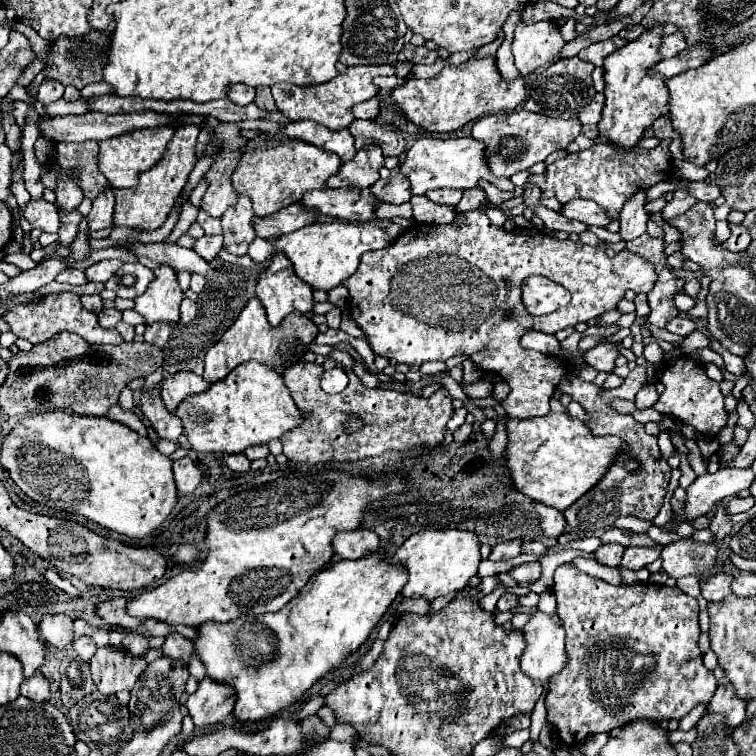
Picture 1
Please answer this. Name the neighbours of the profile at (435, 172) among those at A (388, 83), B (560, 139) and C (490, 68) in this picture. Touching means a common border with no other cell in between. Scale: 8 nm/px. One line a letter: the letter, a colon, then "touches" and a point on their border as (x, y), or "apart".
A: apart
B: touches (486, 158)
C: touches (440, 135)

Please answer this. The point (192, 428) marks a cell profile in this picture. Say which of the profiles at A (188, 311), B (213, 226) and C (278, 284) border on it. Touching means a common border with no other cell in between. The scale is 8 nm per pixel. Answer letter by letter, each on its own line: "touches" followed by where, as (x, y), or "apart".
A: apart
B: apart
C: apart

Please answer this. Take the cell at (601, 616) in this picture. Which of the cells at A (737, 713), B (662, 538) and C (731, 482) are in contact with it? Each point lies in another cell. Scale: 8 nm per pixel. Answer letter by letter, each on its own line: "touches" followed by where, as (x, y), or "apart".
A: touches (713, 692)
B: apart
C: apart

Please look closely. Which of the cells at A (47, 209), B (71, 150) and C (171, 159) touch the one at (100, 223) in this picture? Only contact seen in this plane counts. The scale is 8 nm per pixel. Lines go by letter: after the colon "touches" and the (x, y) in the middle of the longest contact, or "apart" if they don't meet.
A: apart
B: touches (101, 192)
C: touches (114, 207)

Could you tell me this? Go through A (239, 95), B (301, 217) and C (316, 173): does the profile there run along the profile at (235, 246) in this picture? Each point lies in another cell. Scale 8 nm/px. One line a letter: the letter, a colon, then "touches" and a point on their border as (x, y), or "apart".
A: apart
B: touches (253, 226)
C: touches (251, 201)

